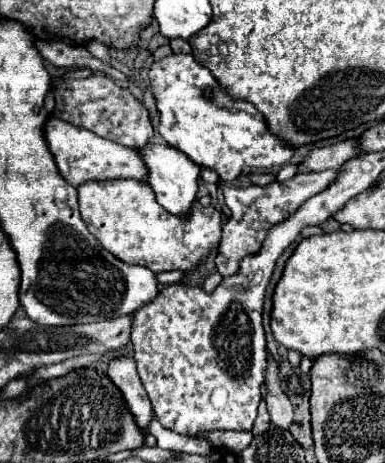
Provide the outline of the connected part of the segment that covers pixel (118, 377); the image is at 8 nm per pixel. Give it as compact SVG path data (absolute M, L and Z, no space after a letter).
M126 354L112 358L110 364L108 364L108 376L120 388L120 392L124 394L124 398L126 398L126 402L130 406L130 412L134 414L138 426L142 430L146 430L148 422L154 416L154 410L152 410L148 394L146 394L146 390L142 386L142 380L138 378L134 358L126 356Z

